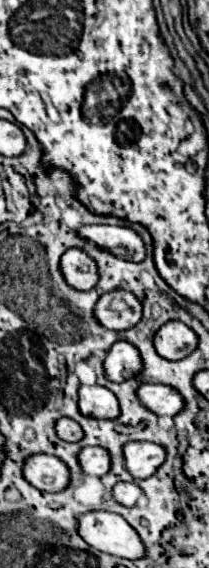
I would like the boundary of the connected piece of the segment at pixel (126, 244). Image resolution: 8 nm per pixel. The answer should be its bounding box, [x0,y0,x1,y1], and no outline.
[79,224,145,262]

